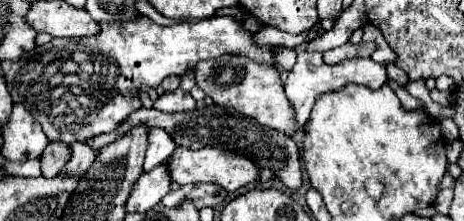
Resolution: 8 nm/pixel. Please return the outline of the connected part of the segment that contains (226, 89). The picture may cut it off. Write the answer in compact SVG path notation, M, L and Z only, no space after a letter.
M220 56L210 62L198 62L196 84L218 106L234 108L236 112L258 120L262 126L276 128L288 136L292 136L298 130L298 126L294 124L294 110L286 100L282 88L280 72L274 66L262 66L258 62L250 62L248 58L238 58L238 56Z

